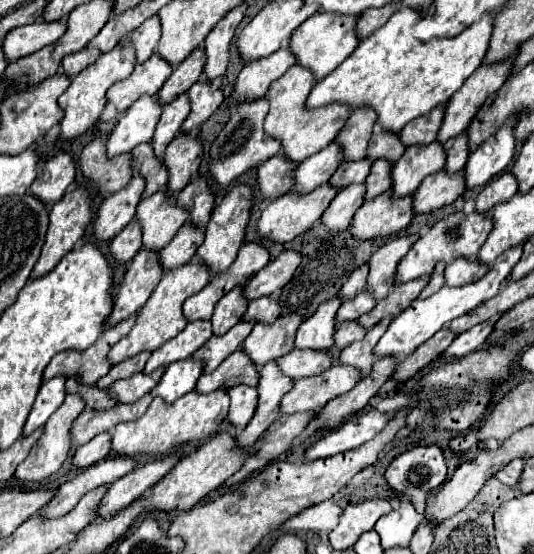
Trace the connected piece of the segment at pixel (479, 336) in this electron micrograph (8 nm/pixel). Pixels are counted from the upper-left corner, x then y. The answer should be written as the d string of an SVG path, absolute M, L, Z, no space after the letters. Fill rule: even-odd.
M483 322L479 326L473 326L471 330L459 334L453 340L453 344L445 350L443 356L457 356L457 358L461 358L461 356L477 350L487 340L487 336L493 332L493 326L495 326L493 322Z

